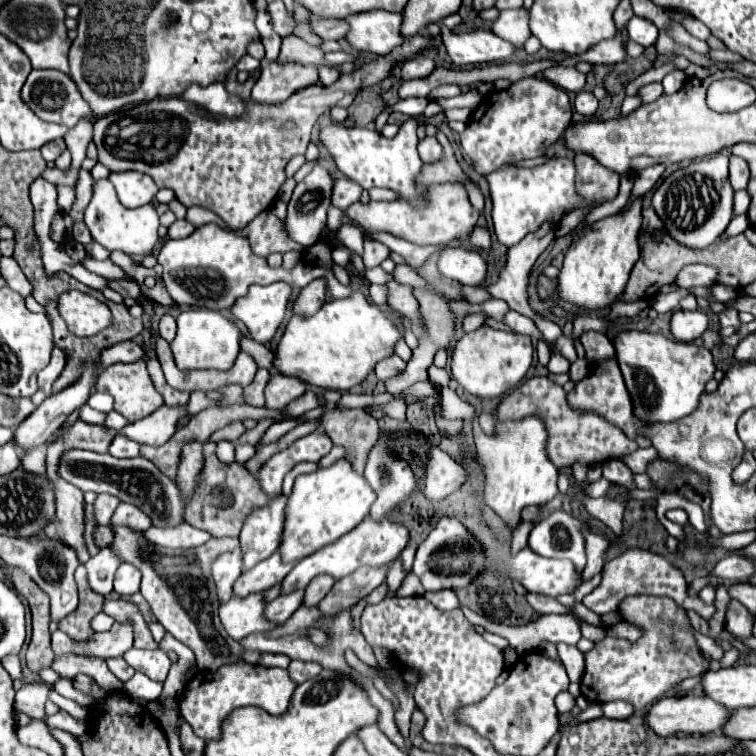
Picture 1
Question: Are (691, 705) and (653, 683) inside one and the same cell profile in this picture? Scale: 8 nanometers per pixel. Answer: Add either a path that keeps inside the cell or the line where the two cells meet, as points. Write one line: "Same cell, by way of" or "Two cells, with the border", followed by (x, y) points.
Two cells, with the border (644, 713), (661, 697), (672, 693)

